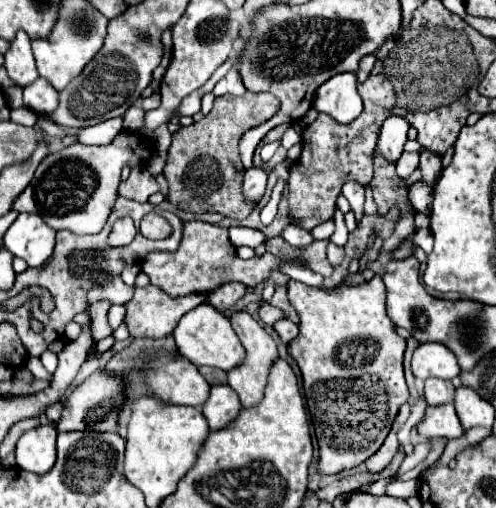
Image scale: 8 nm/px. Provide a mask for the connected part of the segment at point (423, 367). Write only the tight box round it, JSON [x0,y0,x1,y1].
[411,343,461,379]

